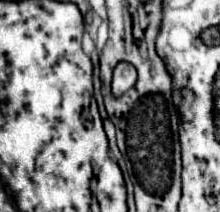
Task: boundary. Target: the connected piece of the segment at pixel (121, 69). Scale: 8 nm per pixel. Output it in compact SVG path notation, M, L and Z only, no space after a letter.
M118 63L114 67L114 79L111 82L111 92L118 97L126 93L136 83L136 71L130 63Z

